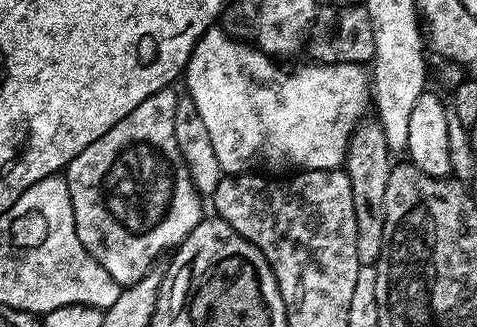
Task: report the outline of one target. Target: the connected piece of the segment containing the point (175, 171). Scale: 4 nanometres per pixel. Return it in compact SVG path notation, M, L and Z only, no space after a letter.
M169 86L158 90L150 98L146 98L146 102L139 104L130 114L126 114L126 118L122 118L122 122L118 122L110 130L106 130L106 134L102 134L102 138L98 138L98 142L90 142L86 146L86 150L82 150L77 154L66 169L66 179L68 181L68 189L70 190L70 202L74 210L74 222L78 230L78 238L82 242L82 246L86 246L86 250L101 264L106 270L106 274L110 274L110 278L114 278L114 282L121 286L127 286L138 282L147 272L153 271L156 259L165 252L171 253L180 247L180 243L190 234L190 230L194 230L194 226L198 226L200 220L205 215L204 208L200 205L202 200L201 193L196 191L196 184L192 181L192 175L188 172L187 164L180 159L180 147L174 138L174 110L176 109L176 97L178 95L175 87Z

